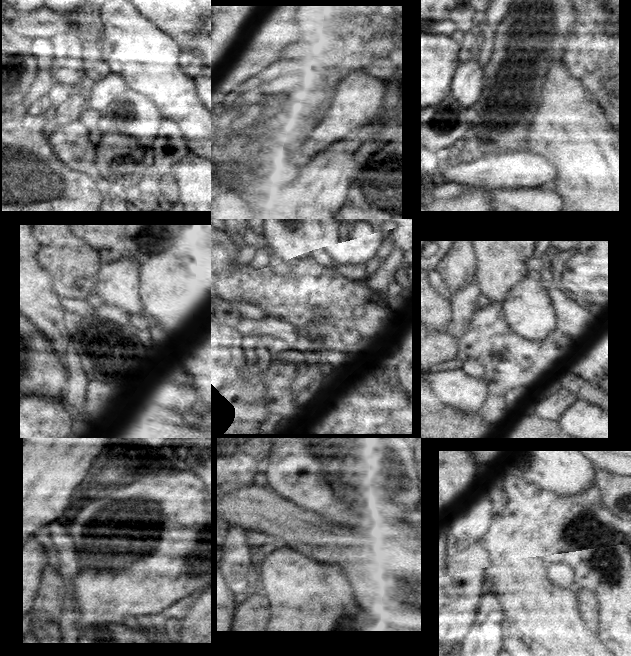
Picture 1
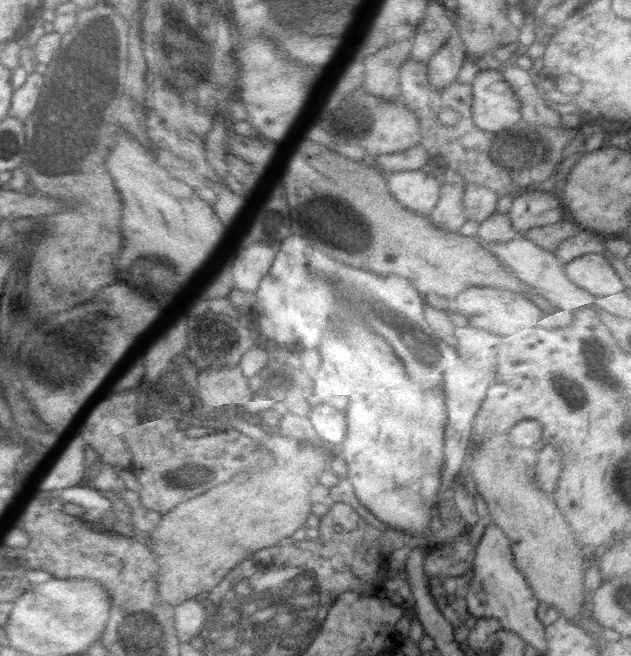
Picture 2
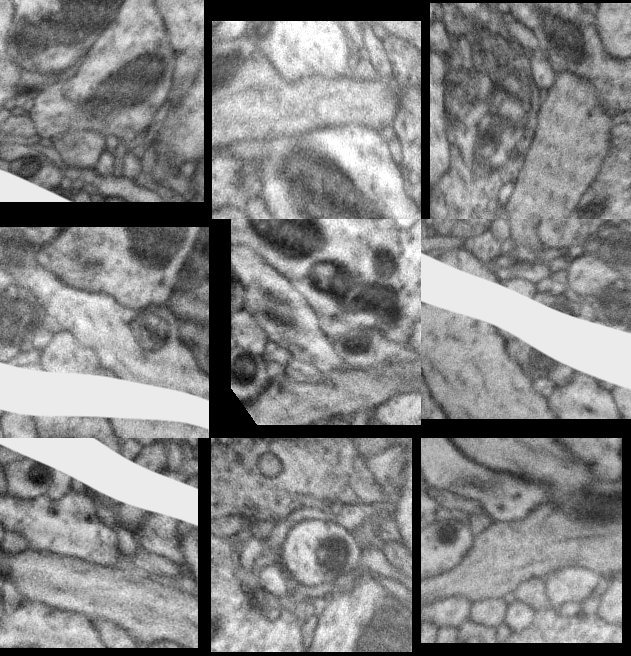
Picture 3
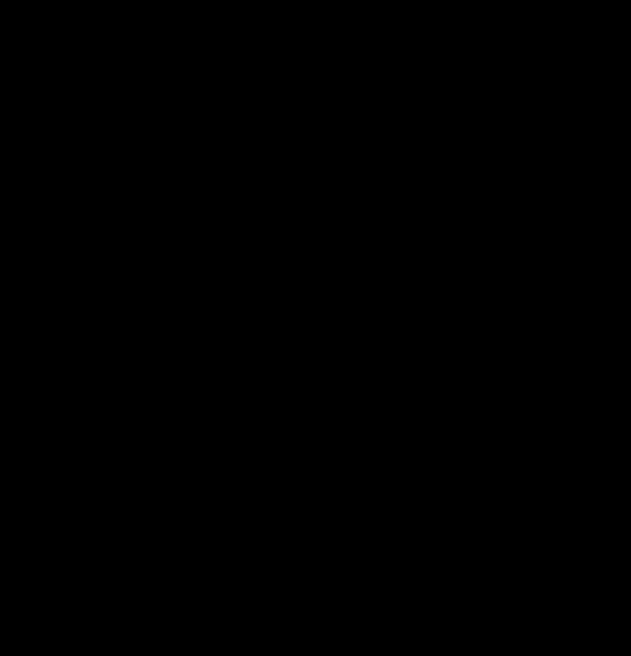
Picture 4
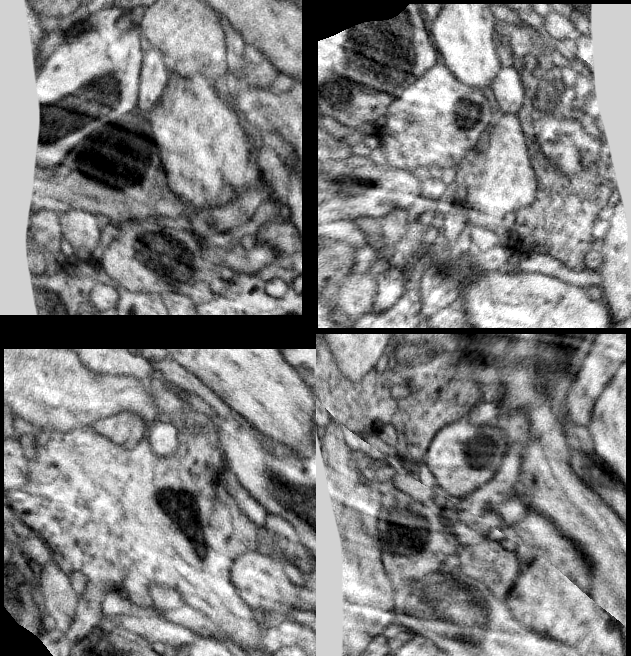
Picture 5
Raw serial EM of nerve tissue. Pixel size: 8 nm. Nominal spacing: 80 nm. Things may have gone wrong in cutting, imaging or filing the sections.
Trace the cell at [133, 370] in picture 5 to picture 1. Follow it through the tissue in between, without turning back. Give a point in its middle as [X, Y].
[135, 48]

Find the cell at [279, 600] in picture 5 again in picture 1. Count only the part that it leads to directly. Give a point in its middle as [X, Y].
[548, 463]

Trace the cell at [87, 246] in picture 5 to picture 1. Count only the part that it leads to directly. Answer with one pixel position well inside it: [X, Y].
[455, 387]

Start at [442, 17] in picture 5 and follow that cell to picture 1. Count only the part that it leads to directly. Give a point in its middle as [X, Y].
[302, 216]

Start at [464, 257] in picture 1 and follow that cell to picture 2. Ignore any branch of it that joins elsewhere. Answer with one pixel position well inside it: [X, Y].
[437, 23]

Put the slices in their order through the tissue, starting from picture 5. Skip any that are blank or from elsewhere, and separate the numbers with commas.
5, 2, 3, 1

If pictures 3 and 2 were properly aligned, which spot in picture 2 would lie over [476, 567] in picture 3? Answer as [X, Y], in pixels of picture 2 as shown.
[474, 276]

